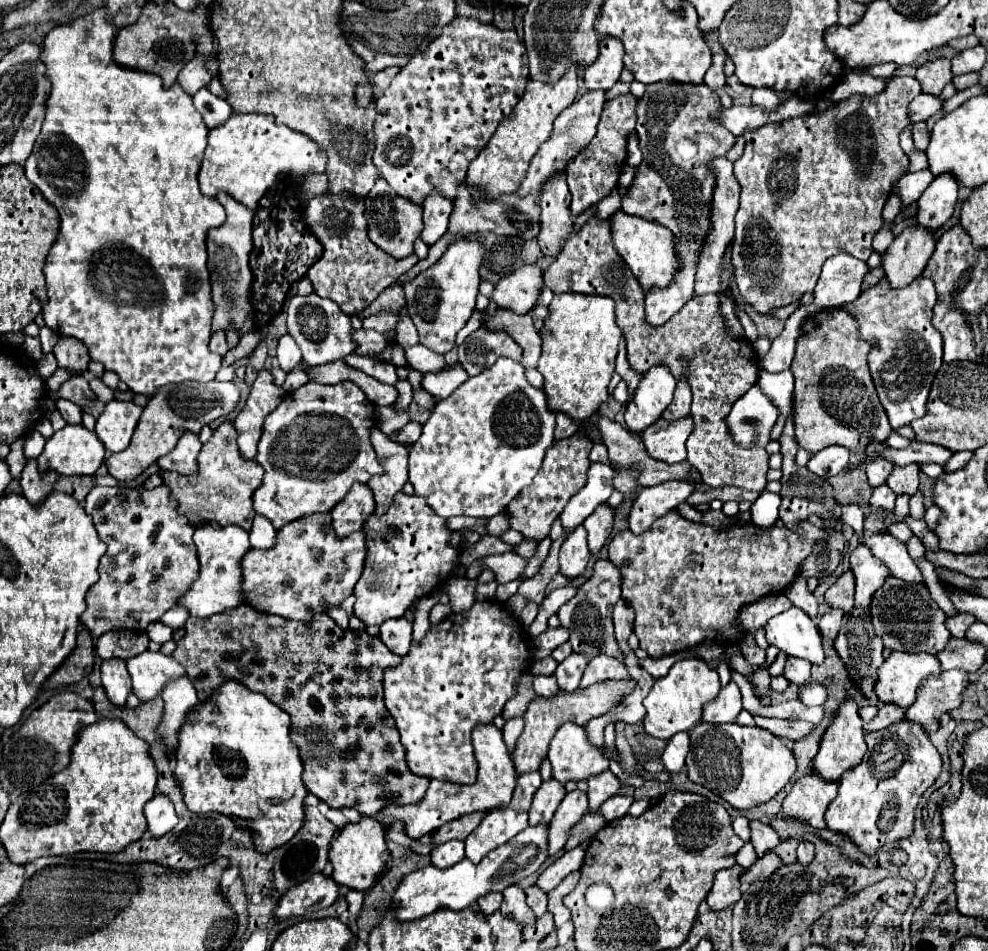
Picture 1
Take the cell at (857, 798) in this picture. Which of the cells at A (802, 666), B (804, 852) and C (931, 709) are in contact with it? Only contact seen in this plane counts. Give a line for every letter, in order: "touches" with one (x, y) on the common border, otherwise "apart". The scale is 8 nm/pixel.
A: apart
B: apart
C: touches (915, 722)

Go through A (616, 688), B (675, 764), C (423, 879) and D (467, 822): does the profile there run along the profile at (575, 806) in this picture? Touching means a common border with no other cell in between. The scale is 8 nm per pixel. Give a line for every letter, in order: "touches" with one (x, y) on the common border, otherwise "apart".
A: apart
B: apart
C: touches (547, 839)
D: apart

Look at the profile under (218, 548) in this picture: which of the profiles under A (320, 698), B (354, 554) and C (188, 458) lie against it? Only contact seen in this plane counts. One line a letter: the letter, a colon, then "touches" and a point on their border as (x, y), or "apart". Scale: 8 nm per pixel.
A: touches (215, 613)
B: touches (241, 575)
C: apart

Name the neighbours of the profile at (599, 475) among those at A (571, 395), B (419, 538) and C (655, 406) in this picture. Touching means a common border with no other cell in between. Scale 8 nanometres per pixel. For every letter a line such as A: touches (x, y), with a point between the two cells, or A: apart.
A: apart
B: apart
C: apart

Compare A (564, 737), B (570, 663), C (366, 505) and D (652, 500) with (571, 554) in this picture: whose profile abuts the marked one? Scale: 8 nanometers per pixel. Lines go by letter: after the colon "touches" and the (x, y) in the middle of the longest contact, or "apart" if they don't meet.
A: apart
B: apart
C: apart
D: apart

